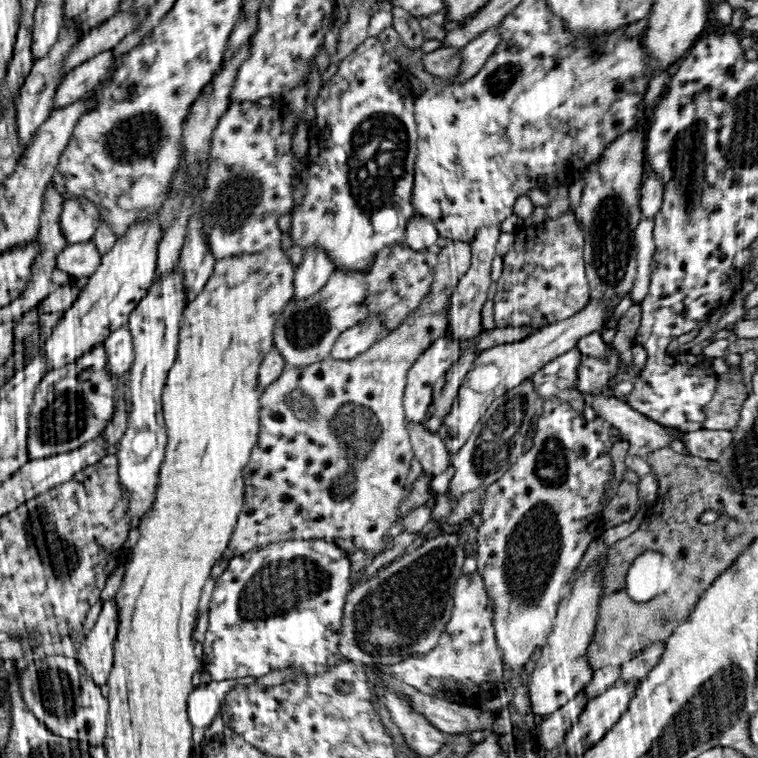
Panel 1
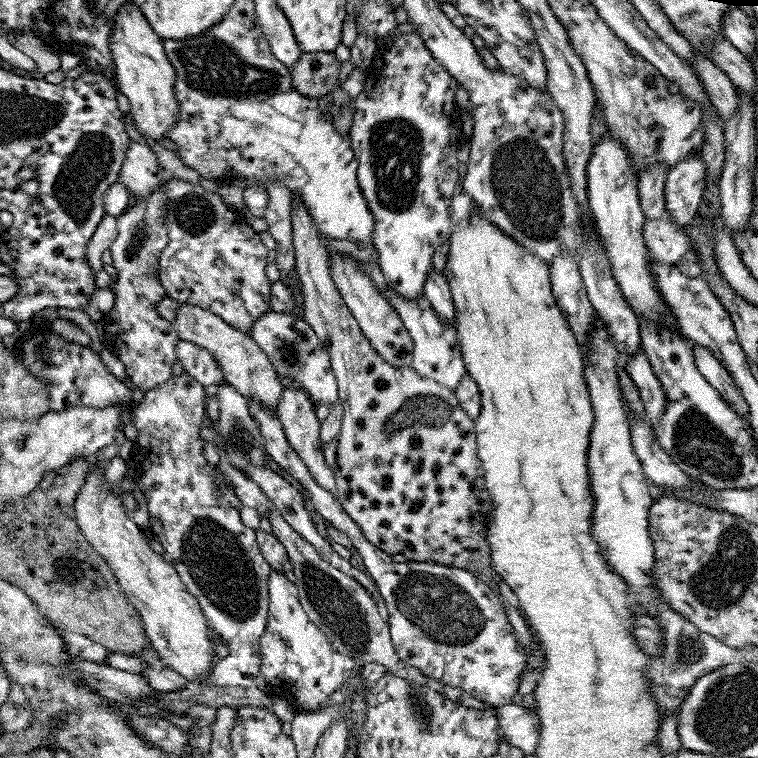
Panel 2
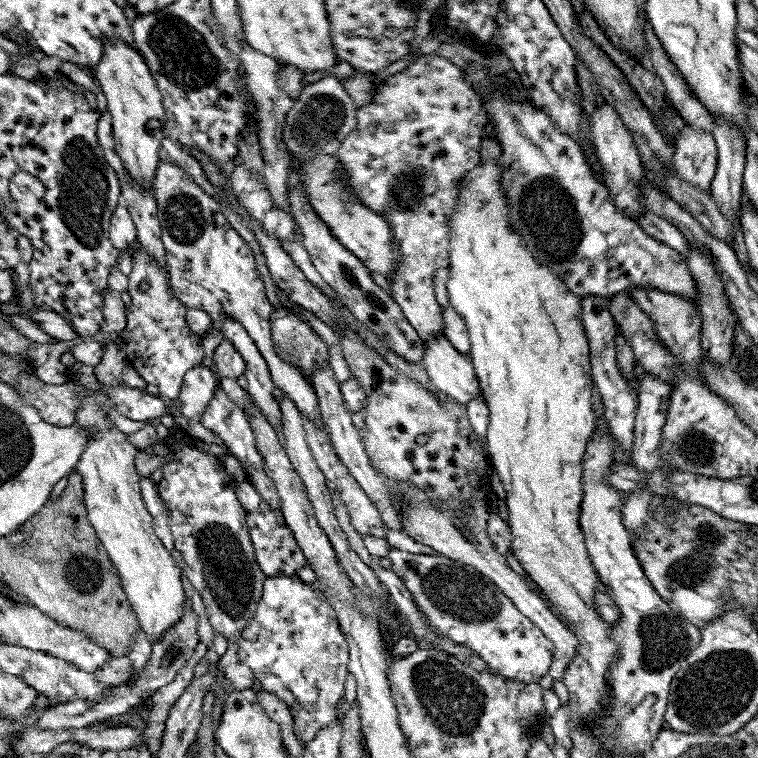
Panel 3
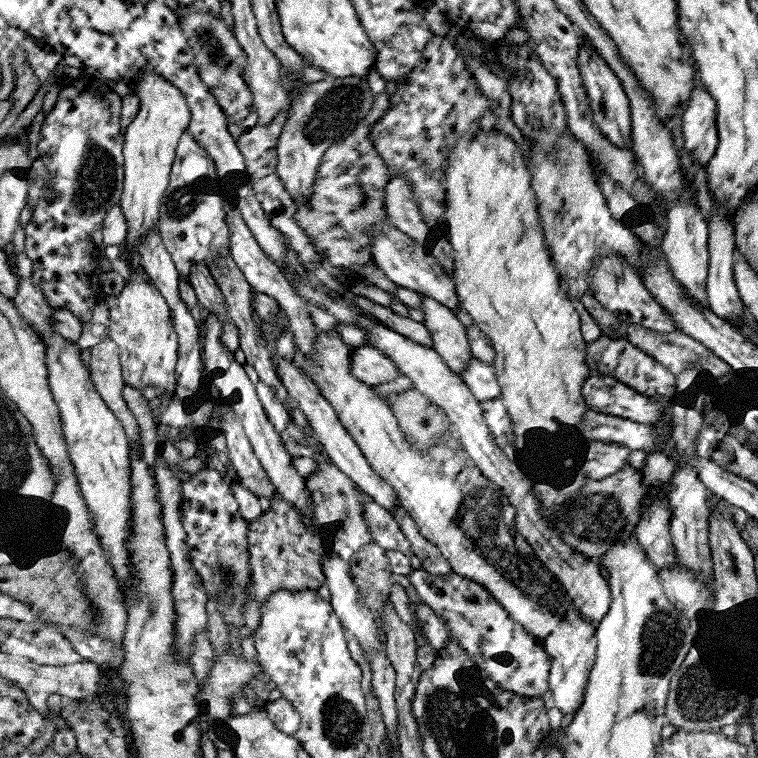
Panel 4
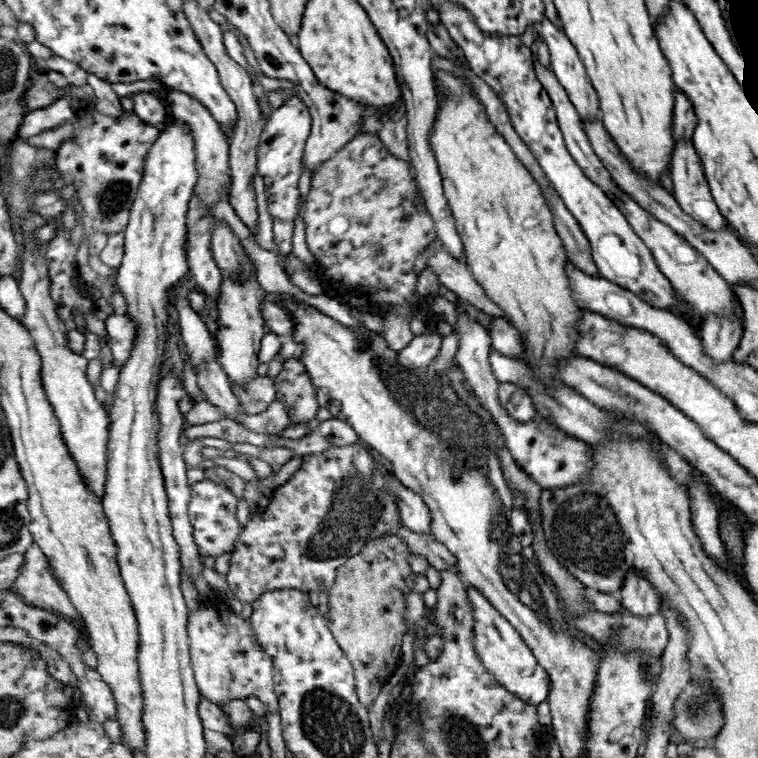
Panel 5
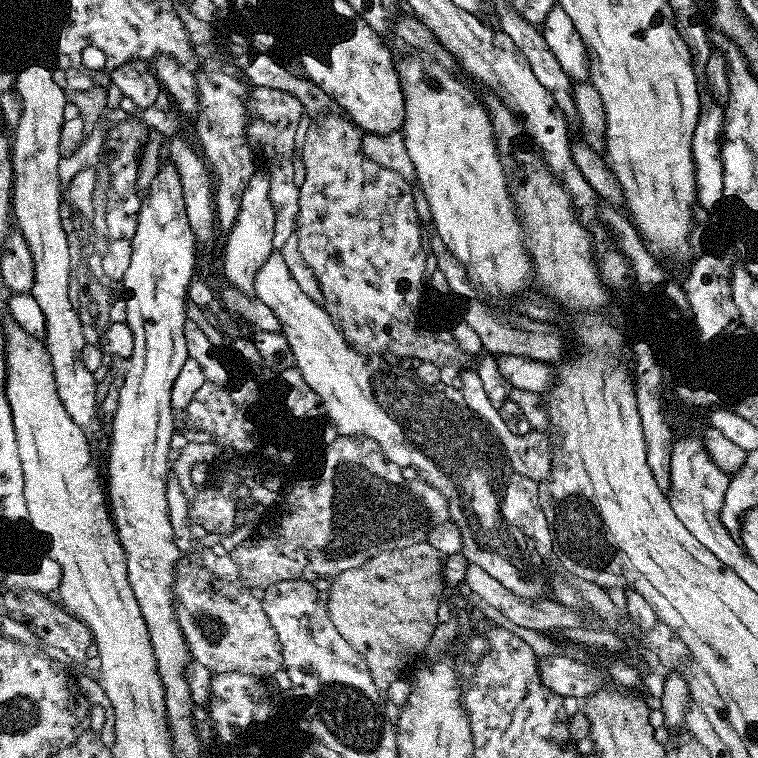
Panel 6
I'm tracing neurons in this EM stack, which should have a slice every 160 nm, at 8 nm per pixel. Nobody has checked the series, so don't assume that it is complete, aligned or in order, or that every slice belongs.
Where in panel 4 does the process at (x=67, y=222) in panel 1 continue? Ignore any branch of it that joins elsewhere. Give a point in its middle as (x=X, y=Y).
(x=698, y=123)

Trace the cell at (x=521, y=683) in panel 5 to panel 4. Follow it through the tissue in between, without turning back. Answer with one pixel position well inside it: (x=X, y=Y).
(x=493, y=641)

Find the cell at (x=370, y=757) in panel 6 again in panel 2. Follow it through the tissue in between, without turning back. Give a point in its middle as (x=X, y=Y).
(x=297, y=656)

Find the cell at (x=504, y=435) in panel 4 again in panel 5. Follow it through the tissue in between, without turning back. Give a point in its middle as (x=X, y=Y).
(x=516, y=403)

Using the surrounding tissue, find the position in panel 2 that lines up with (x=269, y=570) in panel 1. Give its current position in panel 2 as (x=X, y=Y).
(x=450, y=594)

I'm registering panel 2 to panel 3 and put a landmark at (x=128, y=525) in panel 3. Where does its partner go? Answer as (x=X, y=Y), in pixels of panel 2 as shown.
(x=117, y=532)

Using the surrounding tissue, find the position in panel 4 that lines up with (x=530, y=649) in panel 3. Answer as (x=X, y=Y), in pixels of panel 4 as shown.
(x=529, y=662)

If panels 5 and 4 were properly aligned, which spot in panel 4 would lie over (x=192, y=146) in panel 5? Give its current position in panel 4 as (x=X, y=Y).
(x=179, y=132)

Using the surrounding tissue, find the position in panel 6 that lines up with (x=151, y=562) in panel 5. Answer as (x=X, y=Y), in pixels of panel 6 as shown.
(x=152, y=565)

